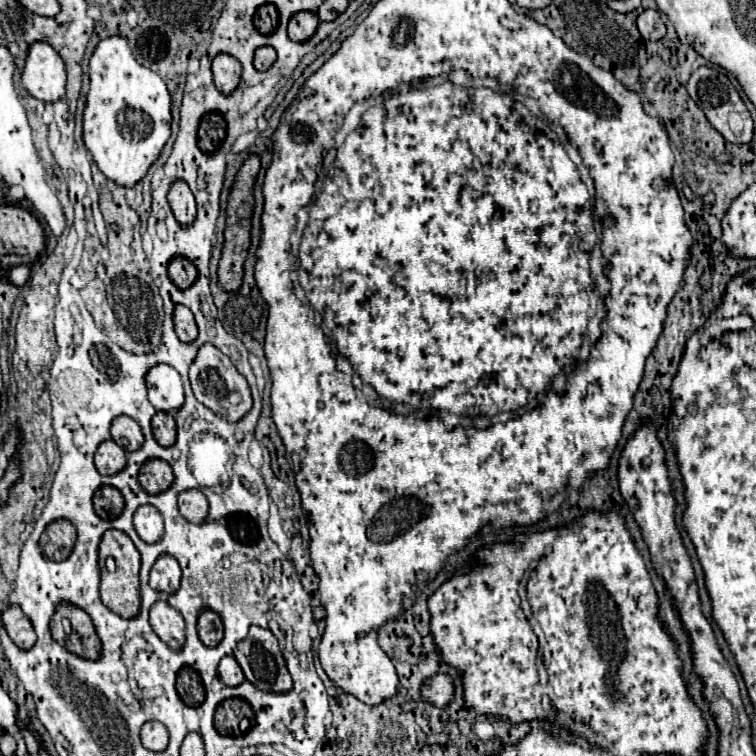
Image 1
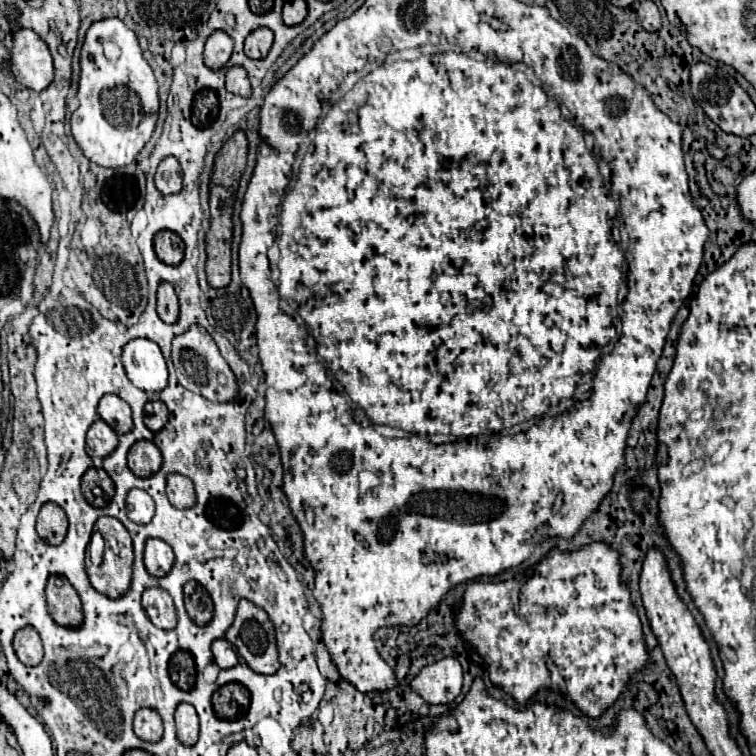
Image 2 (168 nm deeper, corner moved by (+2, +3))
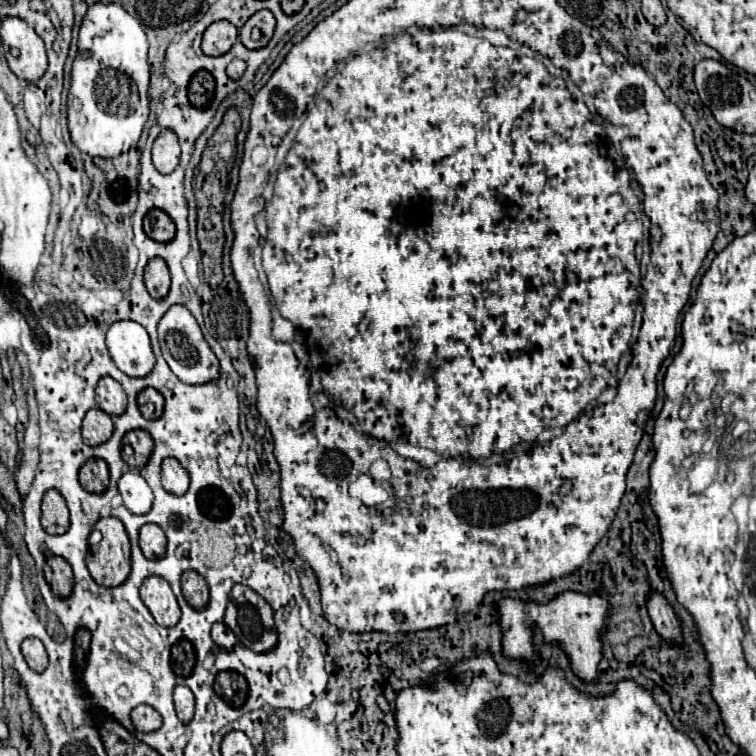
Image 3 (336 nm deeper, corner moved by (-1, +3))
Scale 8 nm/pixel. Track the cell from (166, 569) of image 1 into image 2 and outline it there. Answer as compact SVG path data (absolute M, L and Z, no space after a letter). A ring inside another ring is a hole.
M150 537L144 547L144 563L146 563L146 569L150 575L164 577L174 563L174 551L162 539Z

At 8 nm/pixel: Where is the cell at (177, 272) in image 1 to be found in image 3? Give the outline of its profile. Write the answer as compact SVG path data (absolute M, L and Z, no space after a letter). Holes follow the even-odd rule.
M159 209L149 211L149 217L145 217L143 229L157 243L169 243L175 237L175 225L173 225L171 217L161 213Z

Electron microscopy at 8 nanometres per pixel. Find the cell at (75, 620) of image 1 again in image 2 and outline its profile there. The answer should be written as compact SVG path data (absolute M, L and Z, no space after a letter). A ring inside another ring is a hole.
M50 575L46 583L48 611L58 625L78 627L82 623L82 603L76 589L62 575Z

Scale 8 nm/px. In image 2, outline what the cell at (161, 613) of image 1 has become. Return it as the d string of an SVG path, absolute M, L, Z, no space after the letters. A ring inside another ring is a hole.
M148 587L142 593L142 607L156 627L160 629L176 627L176 609L172 597L162 587Z

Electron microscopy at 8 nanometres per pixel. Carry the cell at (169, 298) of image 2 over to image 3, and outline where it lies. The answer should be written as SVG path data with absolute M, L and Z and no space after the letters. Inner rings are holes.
M153 259L147 269L145 269L145 285L149 295L155 301L163 301L169 295L169 287L171 287L171 275L169 269L165 265L165 261L161 259Z

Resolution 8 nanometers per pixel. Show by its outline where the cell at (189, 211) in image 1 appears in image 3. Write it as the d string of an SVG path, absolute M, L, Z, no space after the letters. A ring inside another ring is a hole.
M163 131L153 143L153 165L157 167L157 171L163 175L173 173L173 169L179 165L179 155L181 151L175 133Z

